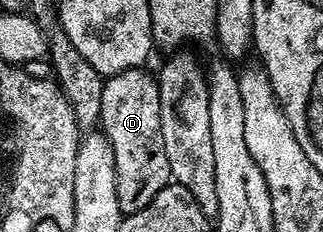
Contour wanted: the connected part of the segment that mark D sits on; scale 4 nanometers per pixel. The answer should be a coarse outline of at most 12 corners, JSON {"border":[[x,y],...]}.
{"border":[[105,77],[100,128],[123,216],[171,183],[158,81]]}

